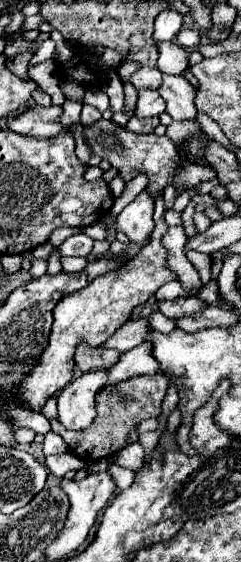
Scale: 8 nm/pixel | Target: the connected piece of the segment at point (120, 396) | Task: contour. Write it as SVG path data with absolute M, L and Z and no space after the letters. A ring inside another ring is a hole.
M163 373L137 375L127 381L107 385L97 393L97 417L93 419L91 427L87 427L85 431L71 431L71 429L63 427L63 423L57 417L53 417L51 429L63 437L63 441L69 445L69 453L83 459L85 463L109 459L127 443L131 429L139 421L161 415L161 401L167 393L167 387L169 387L169 383Z

